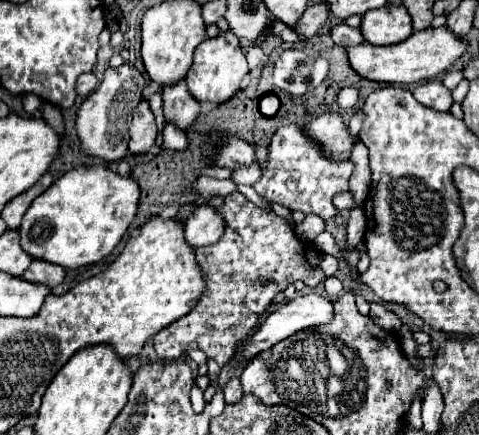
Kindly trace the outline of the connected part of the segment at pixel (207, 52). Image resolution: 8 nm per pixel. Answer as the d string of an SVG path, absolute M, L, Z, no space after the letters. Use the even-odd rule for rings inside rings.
M220 32L216 38L206 38L194 52L194 64L190 66L188 74L186 74L186 84L190 94L198 100L198 102L214 102L214 104L222 104L228 98L232 98L240 86L242 80L248 76L248 62L246 56L242 52L240 46L240 38L232 32Z

